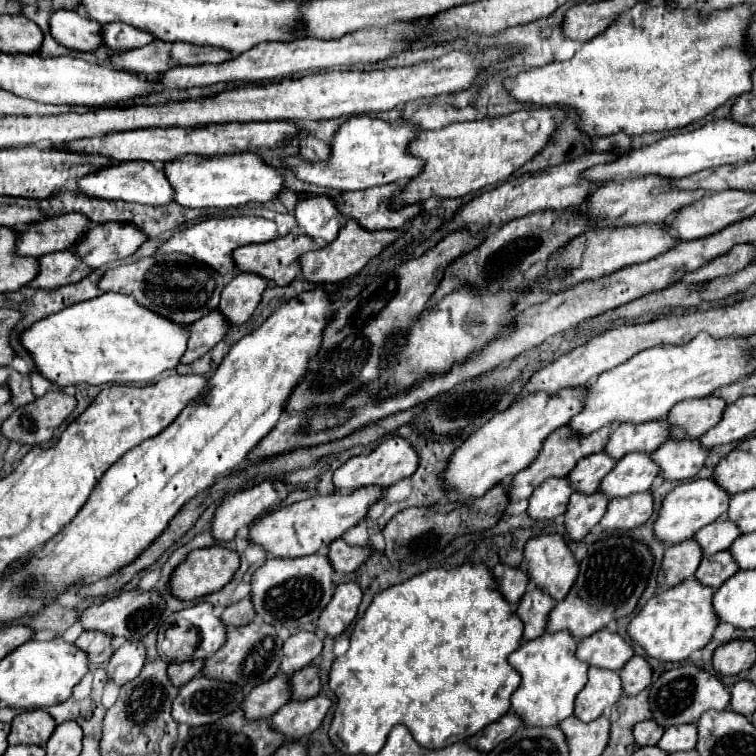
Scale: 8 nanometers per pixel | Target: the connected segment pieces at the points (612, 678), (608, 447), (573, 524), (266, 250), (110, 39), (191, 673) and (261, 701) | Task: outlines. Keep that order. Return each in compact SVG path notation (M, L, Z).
M589 667L589 681L575 699L575 717L589 723L613 707L621 697L621 679L617 671Z
M649 421L647 425L619 425L605 443L605 453L619 461L627 453L645 451L653 453L669 437L665 421Z
M573 493L565 511L565 529L571 541L581 541L603 517L607 509L607 499L601 493L581 495Z
M285 235L285 237L277 237L269 243L259 243L259 245L245 245L245 247L239 247L233 251L233 259L235 259L235 265L241 269L241 271L251 271L267 281L273 281L275 285L279 287L285 287L289 285L293 279L299 277L301 273L301 255L307 253L307 251L313 251L313 249L319 249L315 245L315 241L311 237L305 237L305 235Z
M109 23L103 25L101 29L101 37L105 47L113 49L113 51L127 51L127 49L137 49L141 45L147 45L149 41L153 41L153 35L147 31L141 31L137 27L125 25L125 23Z
M197 659L185 661L185 663L171 663L169 669L167 669L169 681L173 681L173 685L181 687L187 681L191 681L195 675L199 675L201 667L203 667L203 661L197 661Z
M277 675L263 685L257 685L241 703L241 711L247 719L269 719L277 709L289 703L289 685Z

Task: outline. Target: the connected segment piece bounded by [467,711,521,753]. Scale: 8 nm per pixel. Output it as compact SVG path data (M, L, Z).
M509 711L509 713L505 713L501 719L489 723L485 729L481 729L481 733L469 737L467 745L471 745L473 749L477 749L477 751L481 751L481 753L489 753L489 751L495 749L501 741L509 739L519 725L521 725L519 717Z

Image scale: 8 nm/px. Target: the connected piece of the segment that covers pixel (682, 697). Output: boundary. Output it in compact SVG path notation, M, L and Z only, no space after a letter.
M683 665L683 667L663 673L651 685L651 691L649 691L649 705L651 705L653 721L657 721L657 725L661 725L663 729L667 729L671 725L695 723L697 717L709 709L723 711L729 707L729 699L731 699L729 689L719 681L719 677L711 675L703 669L697 671L695 665Z

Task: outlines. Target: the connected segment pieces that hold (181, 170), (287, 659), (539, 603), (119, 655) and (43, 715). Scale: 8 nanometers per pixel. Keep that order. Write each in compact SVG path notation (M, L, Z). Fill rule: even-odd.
M237 153L219 157L185 155L165 163L165 175L175 189L175 201L183 207L237 207L251 201L267 203L285 189L285 179L257 153Z
M295 633L283 643L283 659L281 659L281 671L285 675L293 675L295 671L307 667L317 659L317 655L323 649L323 641L315 633Z
M531 587L519 601L515 613L523 621L523 641L537 639L545 633L547 615L553 609L553 599L537 587Z
M137 639L125 641L109 659L107 677L117 685L125 685L141 673L143 663L145 663L145 647L141 645L141 641Z
M43 709L19 713L11 723L9 745L45 745L55 731L55 719Z

